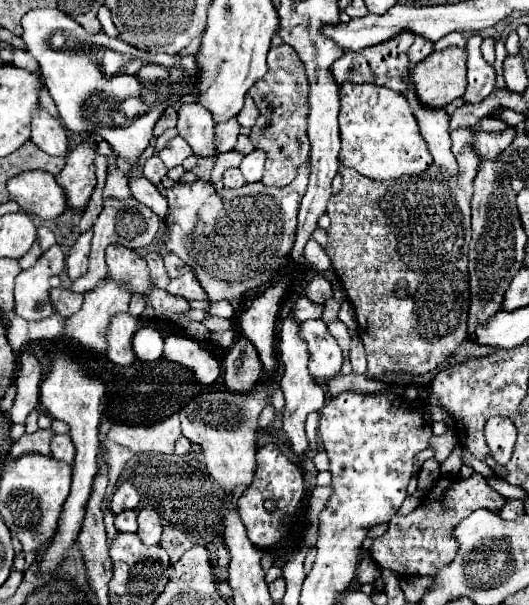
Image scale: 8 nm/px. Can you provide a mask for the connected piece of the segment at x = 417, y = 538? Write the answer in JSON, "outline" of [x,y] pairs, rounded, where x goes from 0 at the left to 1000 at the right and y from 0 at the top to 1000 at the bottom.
{"outline":[[[892,783],[888,790],[836,790],[824,800],[824,826],[802,826],[783,846],[771,853],[745,853],[726,886],[707,889],[703,899],[703,922],[715,929],[718,939],[745,942],[760,952],[817,952],[832,936],[843,936],[862,919],[862,896],[854,889],[854,869],[892,850],[904,840],[922,840],[934,850],[945,846],[949,833],[957,830],[945,817],[938,817],[915,787]]]}

